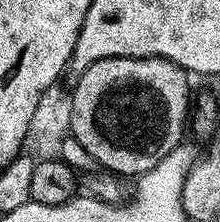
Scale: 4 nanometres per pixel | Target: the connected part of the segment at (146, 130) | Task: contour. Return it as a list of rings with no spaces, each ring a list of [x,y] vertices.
[[[111,57],[95,61],[74,89],[71,135],[87,149],[98,168],[118,177],[140,177],[182,142],[191,113],[187,79],[181,67],[166,59]]]

